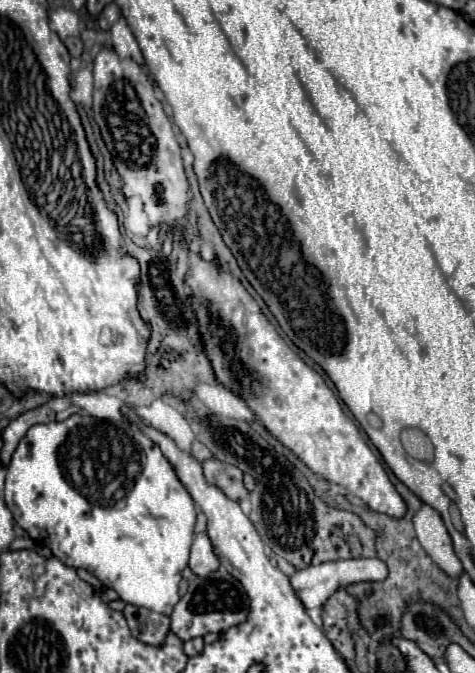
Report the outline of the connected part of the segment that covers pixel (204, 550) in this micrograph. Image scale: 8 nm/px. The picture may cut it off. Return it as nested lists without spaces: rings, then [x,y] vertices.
[[[197,534],[195,542],[191,546],[191,560],[189,560],[189,568],[197,574],[197,576],[207,576],[211,572],[215,572],[219,568],[219,560],[211,548],[211,540],[209,536]]]

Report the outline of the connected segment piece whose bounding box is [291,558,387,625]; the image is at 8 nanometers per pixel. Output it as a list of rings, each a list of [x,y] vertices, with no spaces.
[[[351,558],[351,560],[337,560],[337,562],[325,562],[319,566],[307,566],[303,570],[297,570],[291,576],[291,586],[295,588],[295,594],[307,608],[309,616],[321,625],[323,602],[339,588],[349,586],[355,582],[367,582],[367,580],[385,580],[387,578],[387,566],[379,558]]]

